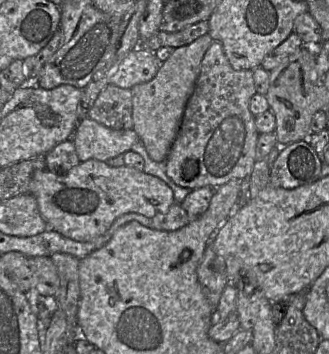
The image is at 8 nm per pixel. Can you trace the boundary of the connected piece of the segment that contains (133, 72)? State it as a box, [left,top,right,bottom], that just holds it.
[108,47,160,89]

